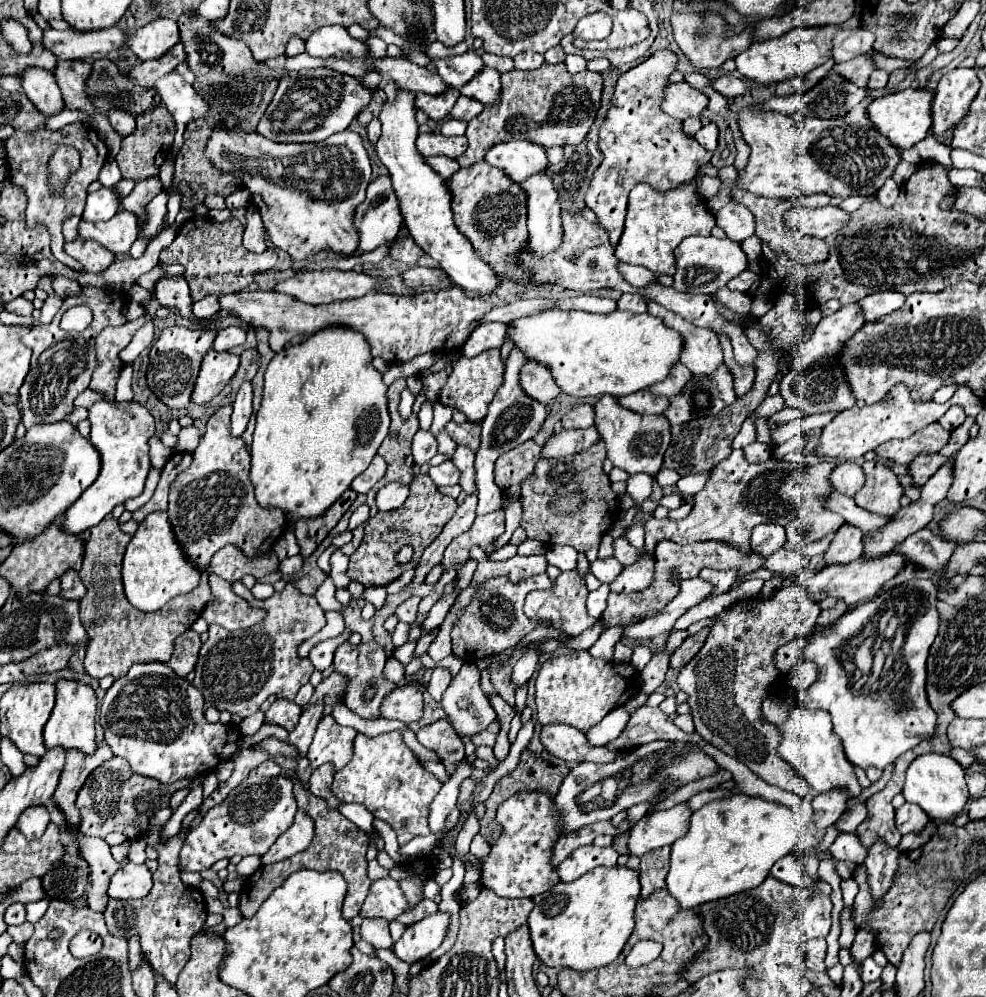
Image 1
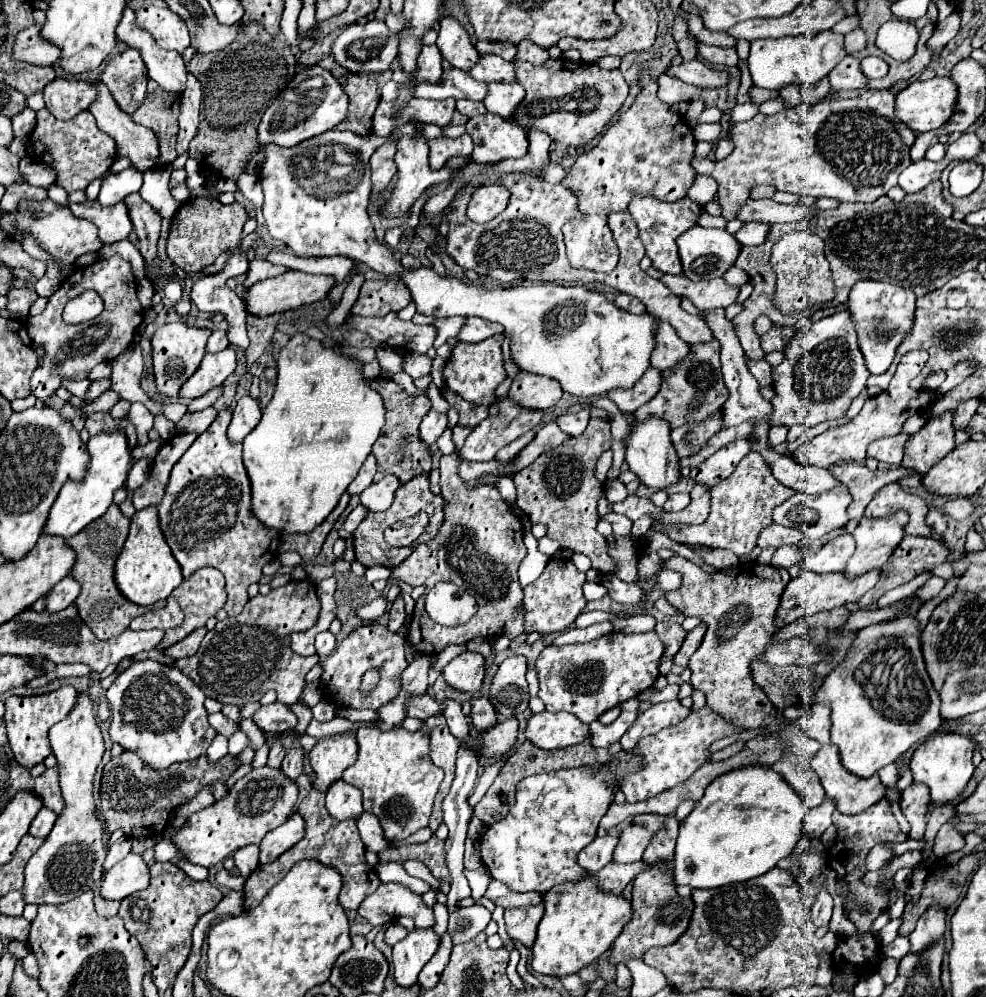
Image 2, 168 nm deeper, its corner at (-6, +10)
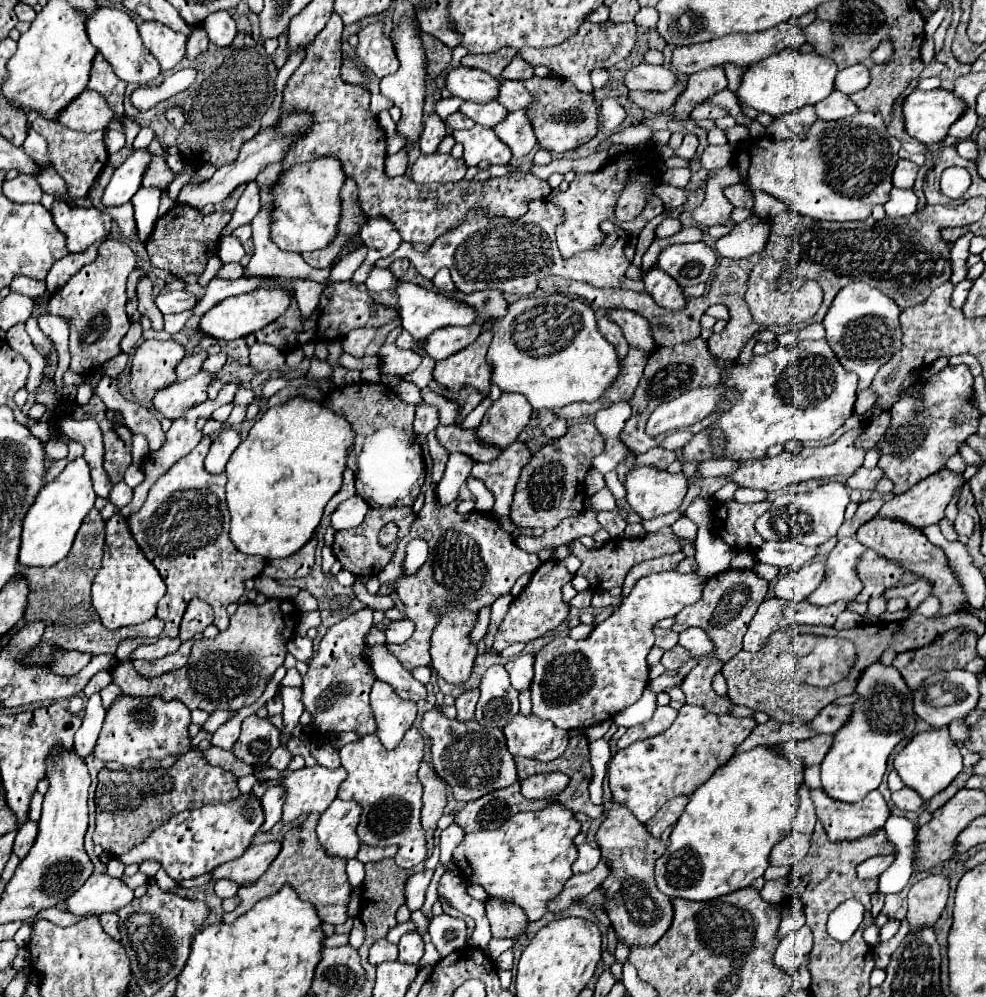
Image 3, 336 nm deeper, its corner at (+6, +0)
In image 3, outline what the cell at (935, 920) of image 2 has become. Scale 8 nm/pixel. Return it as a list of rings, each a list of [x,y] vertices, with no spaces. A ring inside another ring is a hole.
[[[930,874],[918,880],[908,892],[908,914],[906,920],[912,930],[932,928],[948,898],[948,878],[944,874]]]

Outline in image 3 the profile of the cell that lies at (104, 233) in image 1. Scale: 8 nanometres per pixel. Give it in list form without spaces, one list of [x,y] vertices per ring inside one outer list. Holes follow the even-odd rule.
[[[54,202],[52,216],[64,232],[70,252],[86,252],[94,242],[106,240],[110,234],[112,218],[94,206],[70,208],[68,204]]]

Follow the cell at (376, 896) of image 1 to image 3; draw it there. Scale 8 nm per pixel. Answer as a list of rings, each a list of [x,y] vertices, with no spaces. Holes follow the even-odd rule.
[[[410,930],[406,932],[400,942],[398,942],[398,948],[400,948],[400,956],[404,962],[408,964],[418,964],[422,954],[424,954],[424,942],[422,942],[422,936],[416,932],[416,930]]]

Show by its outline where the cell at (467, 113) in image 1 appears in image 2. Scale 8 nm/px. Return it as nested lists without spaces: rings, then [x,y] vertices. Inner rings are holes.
[[[456,100],[456,110],[468,118],[486,114],[486,108],[482,102],[472,102],[472,100]]]

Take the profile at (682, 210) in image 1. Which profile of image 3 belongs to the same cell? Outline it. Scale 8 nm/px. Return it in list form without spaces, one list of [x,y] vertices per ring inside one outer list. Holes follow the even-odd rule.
[[[652,266],[650,270],[644,272],[644,284],[648,294],[664,308],[670,310],[680,310],[684,308],[684,294],[682,288],[676,284],[674,278],[670,278],[664,270],[660,270],[658,266]]]

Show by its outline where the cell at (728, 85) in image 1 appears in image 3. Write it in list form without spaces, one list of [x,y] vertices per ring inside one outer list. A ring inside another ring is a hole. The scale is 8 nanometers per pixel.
[[[638,64],[624,76],[624,84],[630,90],[652,90],[652,92],[666,92],[674,88],[678,76],[668,66],[652,66],[652,64]]]

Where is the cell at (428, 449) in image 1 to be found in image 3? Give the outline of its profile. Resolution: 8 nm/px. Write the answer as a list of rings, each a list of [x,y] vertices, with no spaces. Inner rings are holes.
[[[420,404],[416,408],[414,420],[414,436],[428,436],[438,426],[438,410],[428,404]]]

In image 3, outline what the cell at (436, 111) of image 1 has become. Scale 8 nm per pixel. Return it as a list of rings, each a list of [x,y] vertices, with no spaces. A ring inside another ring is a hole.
[[[436,112],[430,114],[424,122],[424,130],[420,136],[420,152],[422,154],[434,154],[444,136],[446,136],[444,120]]]

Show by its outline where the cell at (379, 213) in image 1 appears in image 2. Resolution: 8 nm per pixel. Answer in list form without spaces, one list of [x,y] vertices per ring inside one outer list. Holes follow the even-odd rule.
[[[420,124],[420,136],[416,140],[398,140],[396,144],[396,164],[398,164],[398,182],[394,186],[392,198],[386,204],[388,216],[402,216],[416,198],[430,186],[432,182],[444,182],[452,180],[460,168],[454,170],[438,170],[432,172],[428,166],[428,140],[422,132]]]

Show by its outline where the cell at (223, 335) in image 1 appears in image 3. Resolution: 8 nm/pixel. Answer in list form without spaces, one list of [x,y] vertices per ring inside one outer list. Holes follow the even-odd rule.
[[[200,350],[200,352],[194,352],[194,354],[186,356],[186,358],[180,362],[180,368],[178,368],[178,380],[184,380],[184,378],[200,372],[206,356],[208,356],[206,350]]]

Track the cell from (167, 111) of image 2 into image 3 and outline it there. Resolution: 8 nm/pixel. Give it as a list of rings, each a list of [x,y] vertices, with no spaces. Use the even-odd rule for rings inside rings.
[[[238,32],[232,46],[210,44],[208,52],[192,62],[183,58],[174,68],[162,71],[159,76],[161,82],[179,68],[188,67],[198,70],[194,84],[186,92],[176,94],[145,112],[140,112],[130,102],[130,94],[138,88],[138,84],[128,84],[124,98],[126,116],[140,128],[152,128],[156,140],[166,148],[176,144],[186,164],[212,164],[214,168],[220,168],[236,158],[238,148],[260,130],[260,120],[276,98],[274,86],[278,70],[272,56],[264,50],[264,44],[254,40],[248,32]],[[172,106],[180,106],[186,116],[186,124],[180,130],[166,120],[166,111]]]

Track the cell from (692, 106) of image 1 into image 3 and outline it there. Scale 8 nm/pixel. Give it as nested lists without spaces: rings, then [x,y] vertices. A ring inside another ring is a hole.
[[[682,84],[674,86],[668,92],[644,92],[644,90],[636,90],[636,92],[630,92],[630,98],[640,108],[644,108],[648,112],[654,112],[654,114],[660,114],[660,112],[668,112],[670,106],[674,106],[674,102],[682,94],[682,90],[684,90]]]

